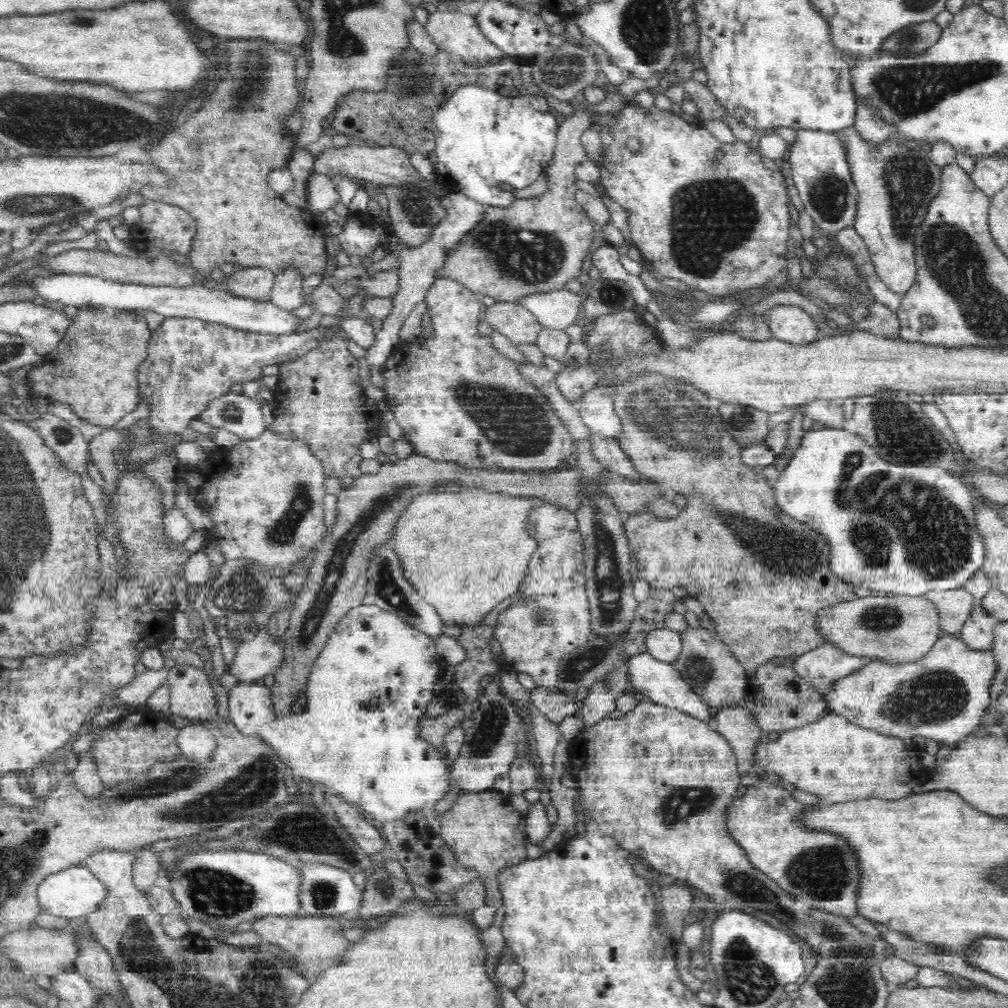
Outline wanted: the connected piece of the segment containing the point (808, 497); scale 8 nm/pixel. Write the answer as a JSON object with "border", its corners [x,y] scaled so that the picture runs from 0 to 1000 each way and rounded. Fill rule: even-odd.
{"border":[[[806,425],[800,428],[795,435],[794,442],[789,446],[778,466],[768,481],[768,492],[770,499],[776,507],[788,513],[788,515],[802,519],[810,527],[821,533],[825,541],[825,565],[830,572],[841,577],[845,581],[859,583],[869,586],[875,590],[897,590],[897,591],[918,591],[923,586],[938,586],[953,583],[960,575],[967,571],[975,563],[977,556],[977,538],[968,524],[967,500],[968,494],[964,486],[960,484],[958,476],[952,472],[946,472],[944,468],[935,463],[922,462],[921,460],[887,460],[877,456],[865,441],[862,441],[850,429],[842,430],[831,425]]]}

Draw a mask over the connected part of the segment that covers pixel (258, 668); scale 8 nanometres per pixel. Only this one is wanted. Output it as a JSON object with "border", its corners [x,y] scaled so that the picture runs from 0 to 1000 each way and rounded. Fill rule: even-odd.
{"border":[[[262,622],[234,636],[233,652],[225,665],[238,678],[253,678],[267,668],[273,669],[280,656],[281,633],[271,635]]]}

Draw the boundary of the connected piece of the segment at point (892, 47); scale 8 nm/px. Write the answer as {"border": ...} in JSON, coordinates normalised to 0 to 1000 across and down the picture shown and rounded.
{"border":[[[927,21],[914,23],[912,26],[905,24],[892,32],[887,32],[873,46],[873,52],[883,51],[890,57],[911,56],[931,42],[935,30],[936,28]]]}

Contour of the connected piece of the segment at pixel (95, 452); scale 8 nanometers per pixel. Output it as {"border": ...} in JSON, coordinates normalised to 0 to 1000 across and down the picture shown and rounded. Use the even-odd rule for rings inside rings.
{"border":[[[107,426],[92,434],[88,438],[88,448],[92,459],[98,464],[102,471],[104,490],[112,490],[115,484],[114,476],[118,467],[113,459],[113,446],[121,438],[123,433],[121,427]]]}

